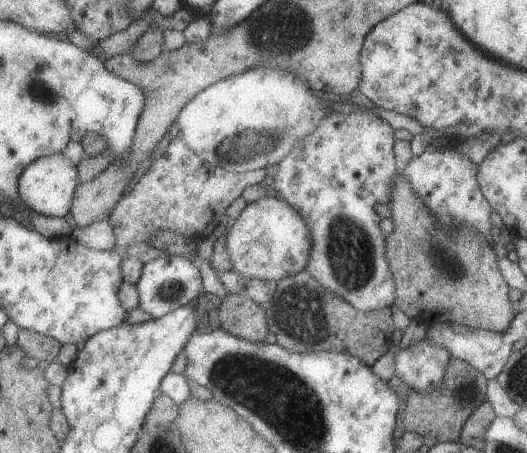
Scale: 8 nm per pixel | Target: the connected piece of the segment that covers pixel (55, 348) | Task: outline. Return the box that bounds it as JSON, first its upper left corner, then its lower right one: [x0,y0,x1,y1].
[16,328,63,363]

